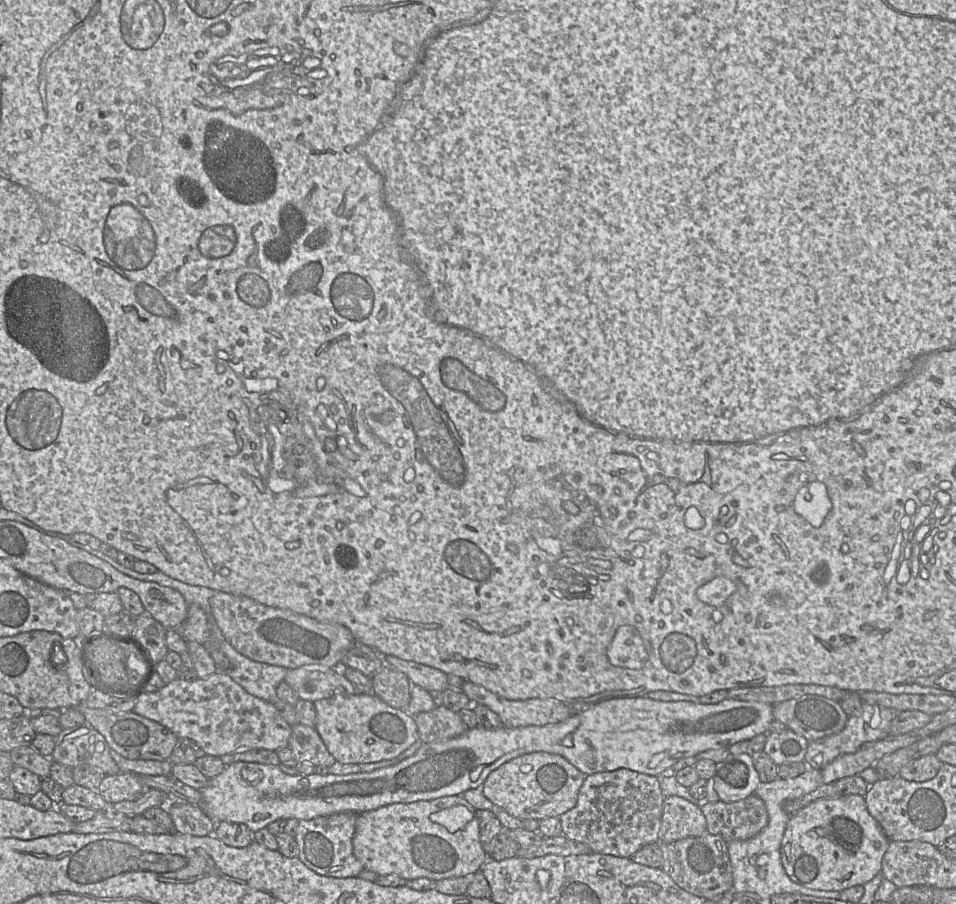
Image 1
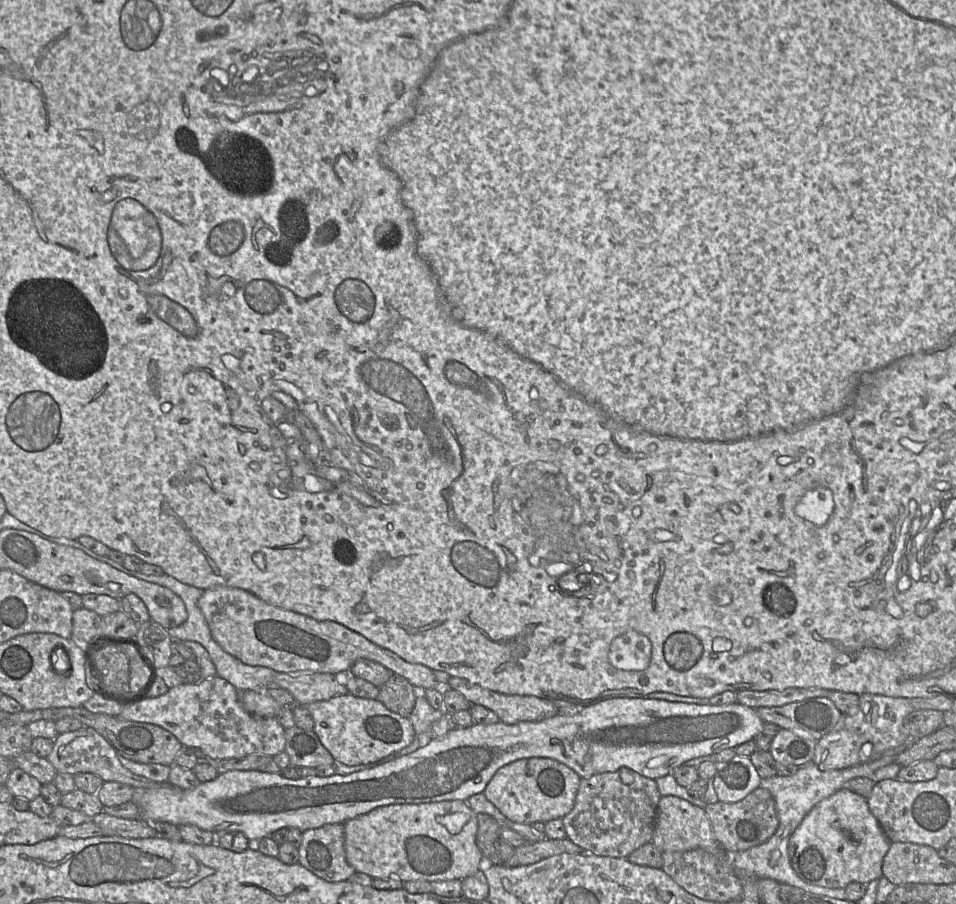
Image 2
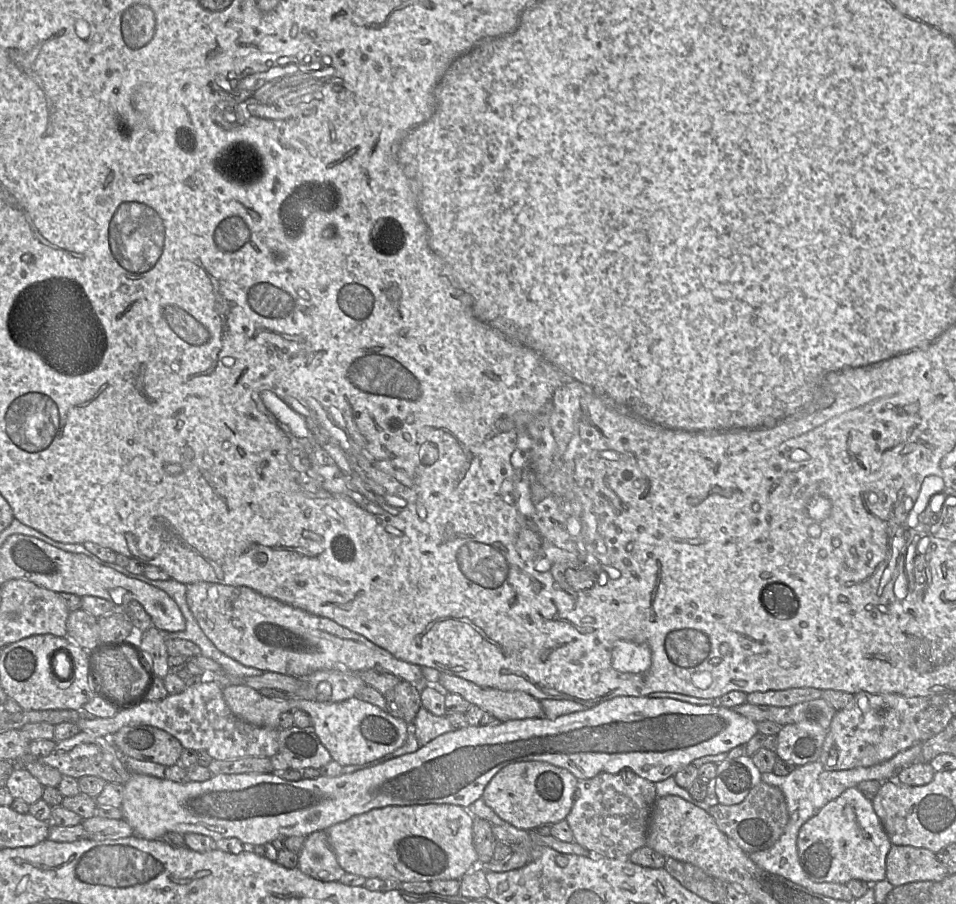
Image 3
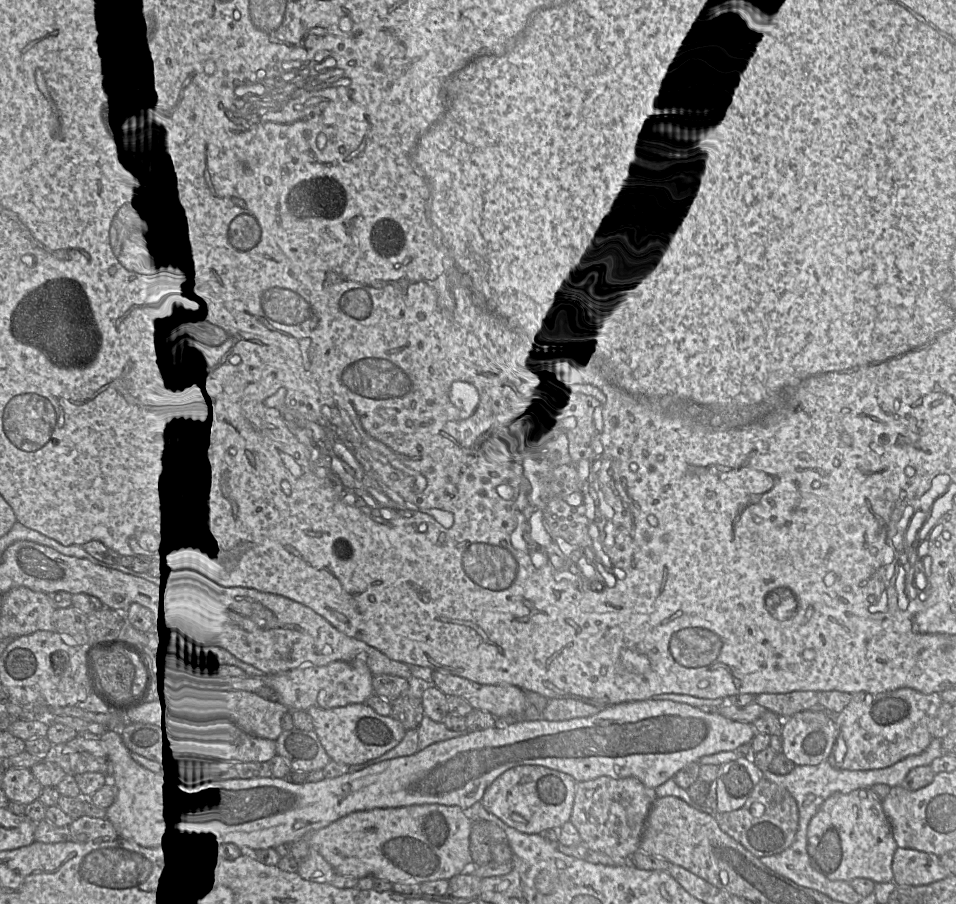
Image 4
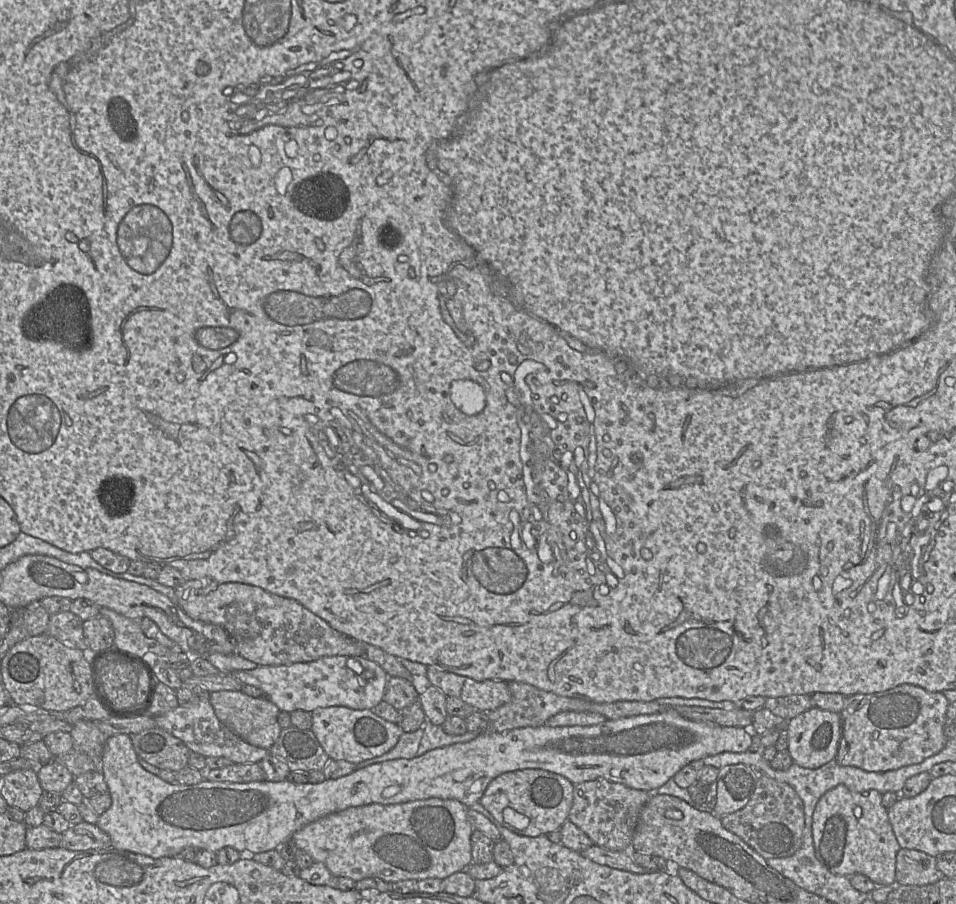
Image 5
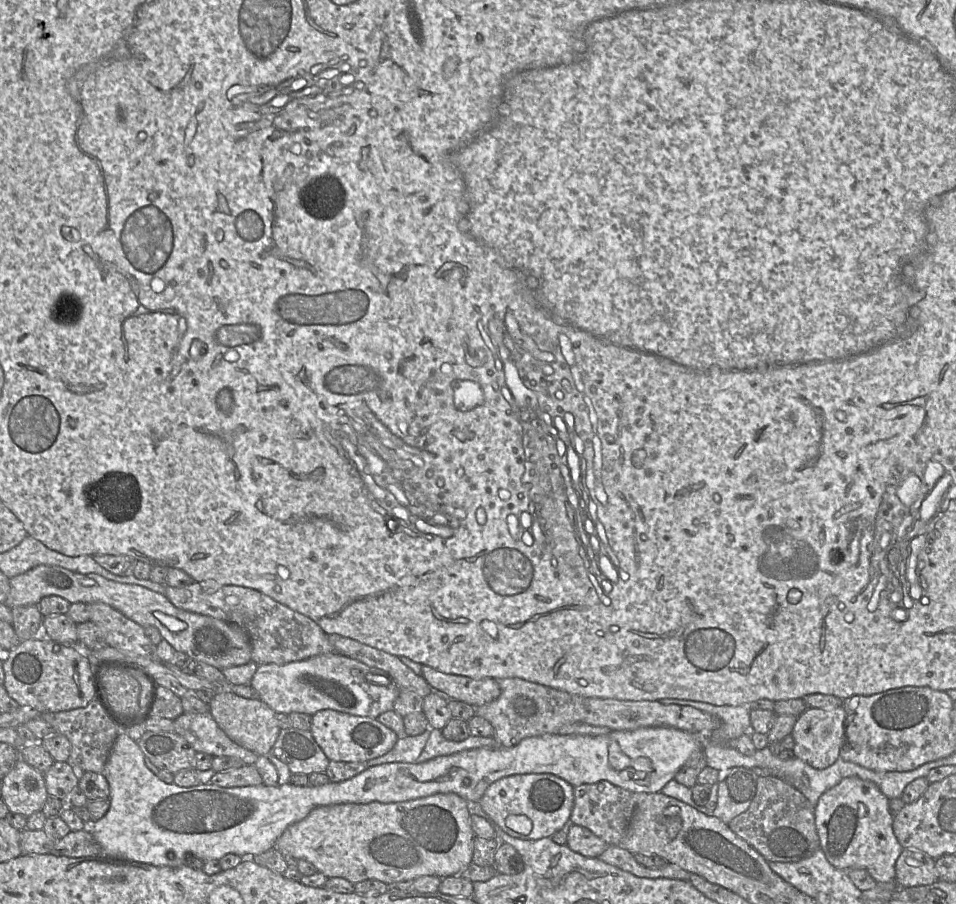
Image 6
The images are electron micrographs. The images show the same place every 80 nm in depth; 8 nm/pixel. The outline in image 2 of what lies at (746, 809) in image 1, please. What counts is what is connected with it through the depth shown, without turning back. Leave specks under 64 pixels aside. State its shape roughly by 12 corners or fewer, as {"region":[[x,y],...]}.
{"region":[[758,787],[704,808],[718,843],[740,852],[766,842],[779,818]]}

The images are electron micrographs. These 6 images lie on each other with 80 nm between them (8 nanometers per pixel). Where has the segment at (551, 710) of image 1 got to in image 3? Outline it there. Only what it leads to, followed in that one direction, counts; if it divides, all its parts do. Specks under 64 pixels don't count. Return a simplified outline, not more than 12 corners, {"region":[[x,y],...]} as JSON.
{"region":[[444,672],[444,693],[461,695],[499,722],[545,718],[522,691],[480,687]]}

